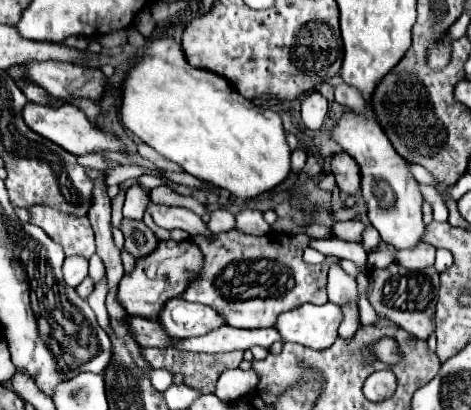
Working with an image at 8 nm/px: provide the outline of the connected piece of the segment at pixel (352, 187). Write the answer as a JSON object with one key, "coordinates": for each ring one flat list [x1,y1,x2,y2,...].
{"coordinates":[[344,151,332,153,330,167,332,167,332,173,336,177,336,183,338,183,340,191,352,195,360,189,360,169,348,153,344,153]]}

